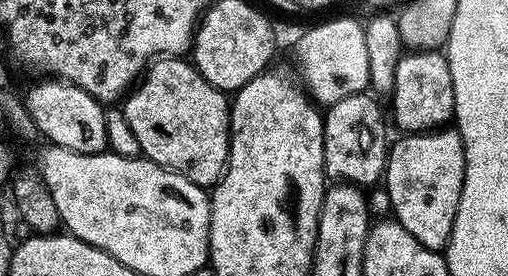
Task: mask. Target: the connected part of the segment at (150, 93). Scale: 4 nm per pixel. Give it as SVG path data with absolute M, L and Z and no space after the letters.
M181 56L156 59L125 95L123 109L144 157L187 176L197 186L216 186L229 162L231 102L226 91L203 80L192 61Z

